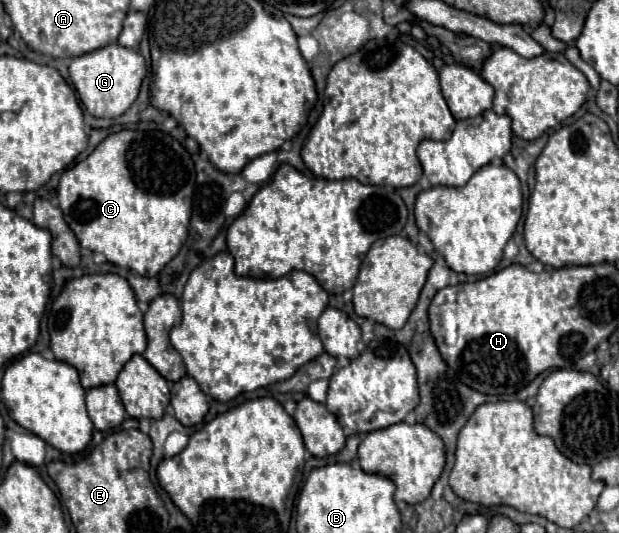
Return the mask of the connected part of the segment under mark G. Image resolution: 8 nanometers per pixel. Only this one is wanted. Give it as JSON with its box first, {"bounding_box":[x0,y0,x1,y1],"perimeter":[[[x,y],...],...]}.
{"bounding_box":[69,42,147,118],"perimeter":[[[111,42],[83,56],[77,56],[69,64],[70,81],[73,82],[81,102],[85,104],[89,114],[101,116],[101,118],[121,116],[135,102],[145,74],[147,74],[147,68],[141,52],[119,46],[117,42]]]}

